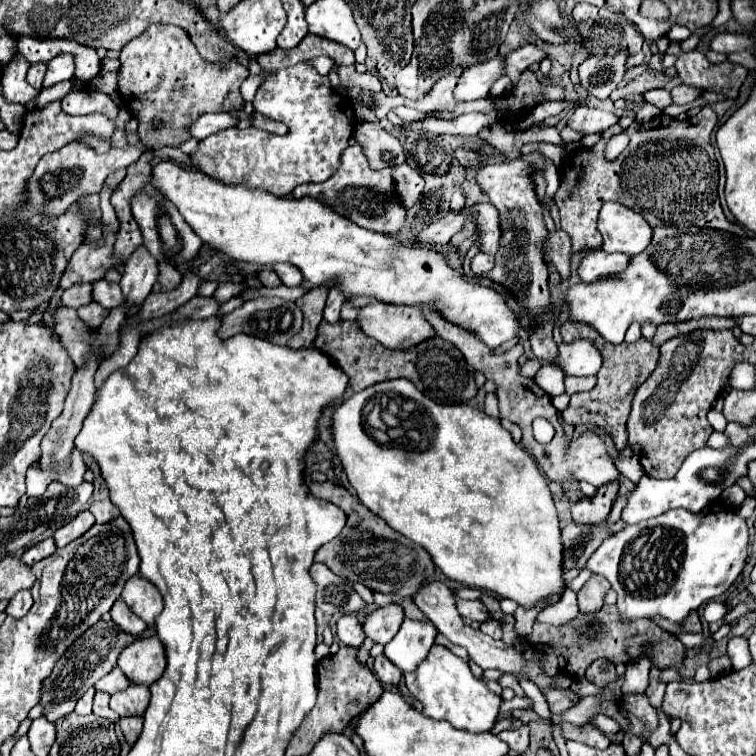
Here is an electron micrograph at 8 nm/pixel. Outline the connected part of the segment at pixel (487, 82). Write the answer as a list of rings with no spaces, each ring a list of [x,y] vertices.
[[[498,55],[496,59],[490,59],[488,63],[482,63],[480,67],[470,67],[462,73],[458,79],[458,85],[454,89],[456,101],[476,101],[484,99],[492,87],[492,83],[502,77],[504,73],[504,59]]]

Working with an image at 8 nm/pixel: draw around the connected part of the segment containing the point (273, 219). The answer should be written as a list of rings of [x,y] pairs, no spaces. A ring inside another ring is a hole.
[[[162,161],[154,167],[150,185],[160,189],[164,197],[178,207],[180,215],[188,221],[188,225],[204,243],[210,243],[216,251],[226,253],[234,261],[256,263],[262,267],[272,267],[274,263],[292,263],[312,285],[336,281],[336,287],[340,287],[346,297],[372,295],[384,303],[394,305],[436,305],[448,321],[474,331],[492,349],[518,335],[520,325],[514,313],[508,309],[504,297],[496,293],[496,289],[484,287],[468,277],[458,277],[456,271],[446,265],[442,253],[436,253],[422,245],[400,245],[384,233],[364,231],[362,227],[348,223],[348,219],[344,219],[342,215],[328,211],[328,207],[316,203],[316,199],[282,199],[266,195],[260,189],[252,191],[244,185],[222,185],[218,179],[206,177],[200,171],[176,165],[172,161]]]

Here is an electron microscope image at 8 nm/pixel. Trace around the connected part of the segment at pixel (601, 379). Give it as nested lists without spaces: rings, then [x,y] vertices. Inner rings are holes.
[[[566,321],[562,325],[562,337],[566,343],[576,341],[576,339],[590,339],[602,353],[604,363],[596,375],[596,387],[592,391],[580,393],[580,409],[576,409],[576,395],[572,395],[570,399],[570,409],[562,411],[562,419],[570,425],[576,425],[576,419],[580,421],[580,425],[596,425],[602,427],[612,439],[614,445],[618,449],[618,453],[628,445],[628,433],[626,433],[626,421],[630,415],[630,405],[634,399],[636,389],[652,375],[652,371],[658,365],[658,357],[660,357],[660,347],[656,347],[652,341],[640,337],[636,343],[620,343],[620,345],[612,345],[608,341],[604,341],[604,337],[592,329],[586,323],[578,323],[578,321]]]

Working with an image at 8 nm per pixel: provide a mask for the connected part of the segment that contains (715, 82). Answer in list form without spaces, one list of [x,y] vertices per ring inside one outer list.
[[[678,41],[670,43],[666,53],[672,53],[678,57],[674,67],[676,67],[682,83],[700,87],[704,91],[716,91],[730,99],[734,99],[738,95],[738,89],[748,75],[748,69],[744,69],[738,63],[724,61],[724,63],[714,65],[706,59],[704,53],[700,53],[696,49],[686,53],[686,51],[682,51]]]

